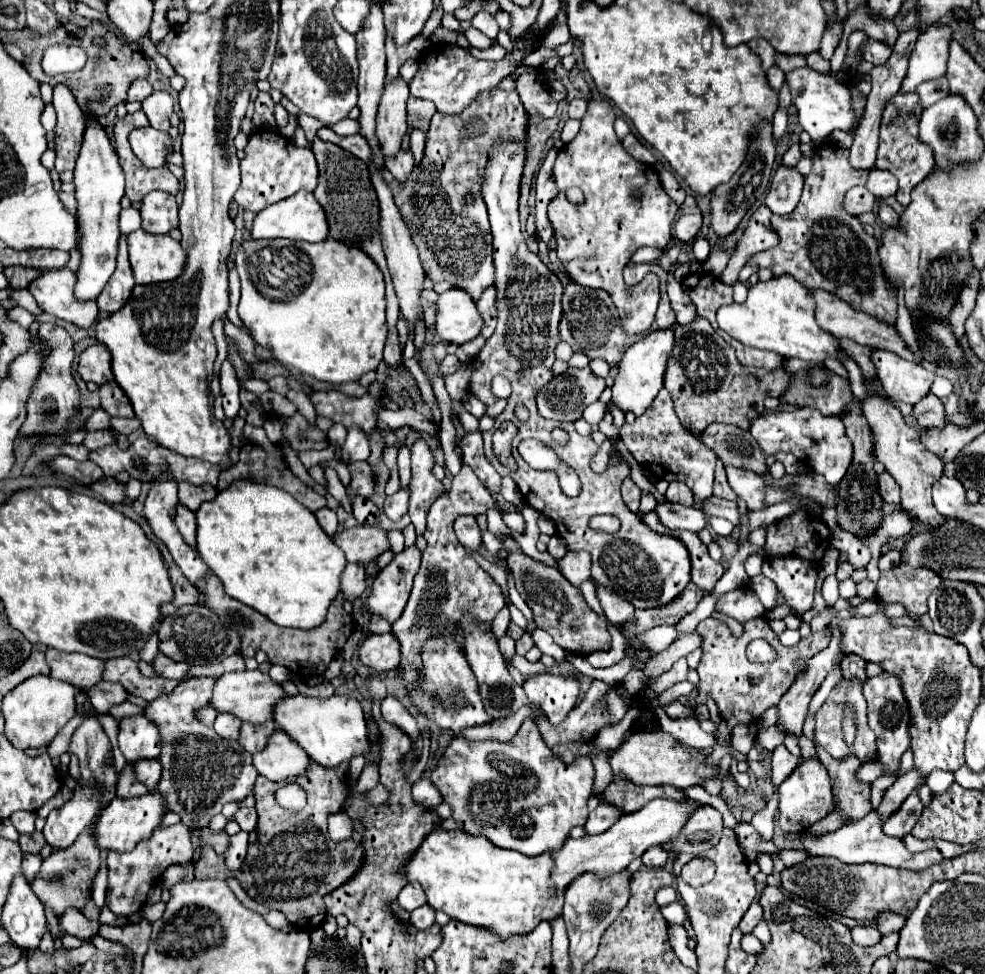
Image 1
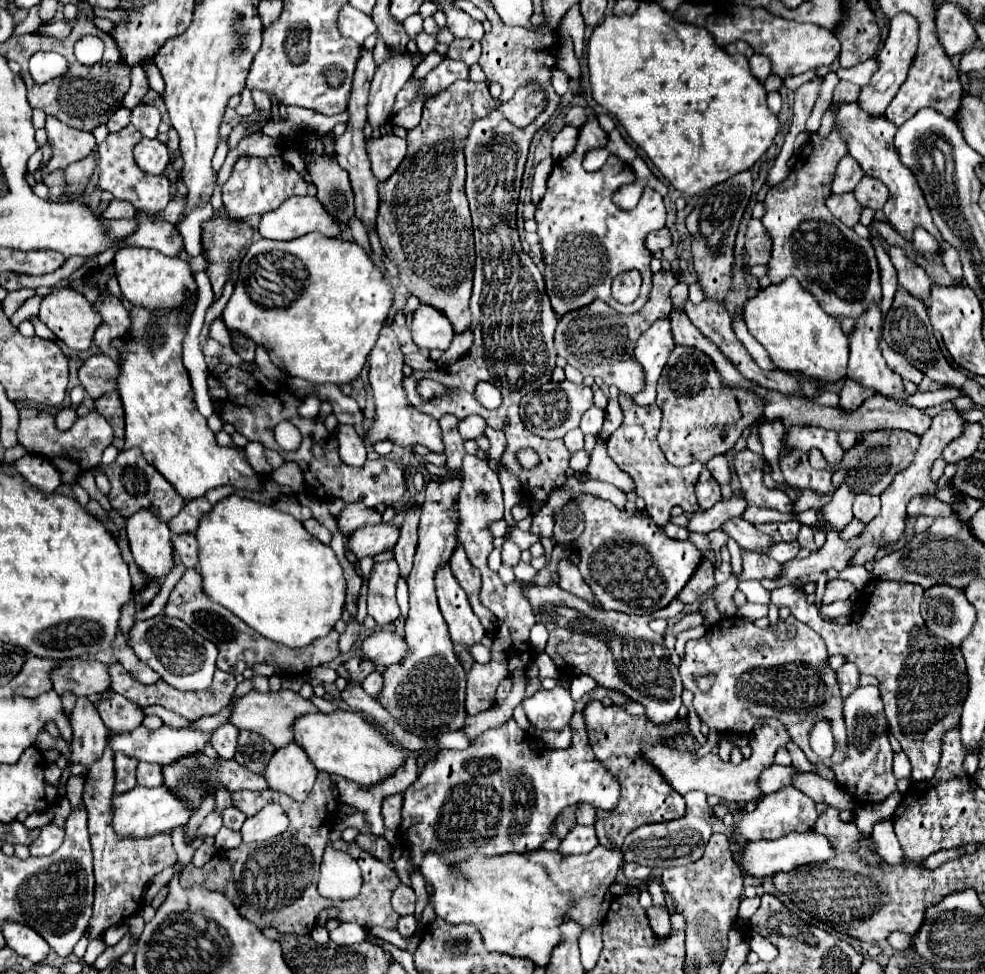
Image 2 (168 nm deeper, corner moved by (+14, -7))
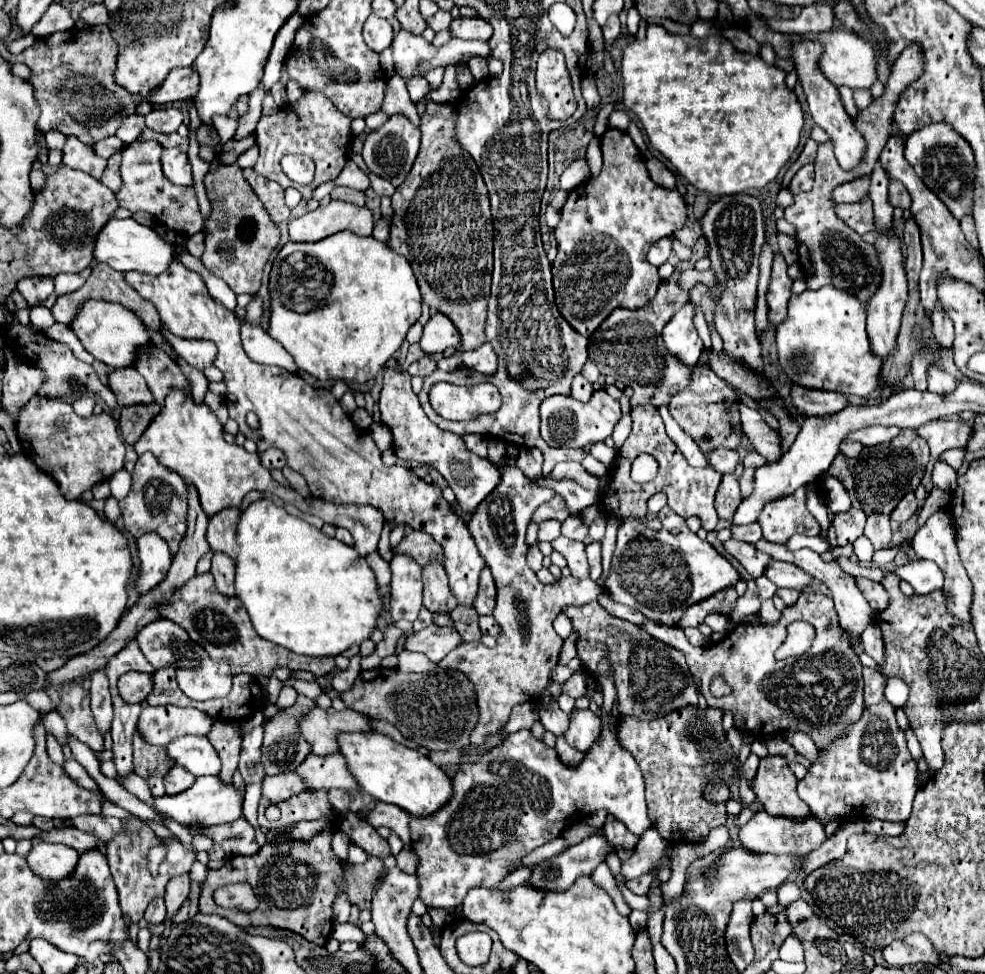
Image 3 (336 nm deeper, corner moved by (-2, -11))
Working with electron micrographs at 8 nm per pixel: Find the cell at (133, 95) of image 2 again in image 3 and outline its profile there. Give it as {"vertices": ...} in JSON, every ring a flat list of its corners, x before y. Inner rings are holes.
{"vertices":[[192,67,172,69,166,75,166,79,156,89,150,91,146,101,150,101,152,105,160,105,160,107,172,101,182,101,186,97,196,95,196,85,198,85,198,77]]}

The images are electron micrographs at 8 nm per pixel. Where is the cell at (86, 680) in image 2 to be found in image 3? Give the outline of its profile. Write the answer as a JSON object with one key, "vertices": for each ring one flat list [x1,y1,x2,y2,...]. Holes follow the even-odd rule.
{"vertices":[[128,671,118,679,118,693,126,703,142,703,152,691,152,675]]}

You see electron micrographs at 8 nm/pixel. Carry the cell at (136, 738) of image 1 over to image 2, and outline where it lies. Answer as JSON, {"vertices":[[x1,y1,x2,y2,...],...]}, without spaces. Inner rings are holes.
{"vertices":[[138,727,132,733,112,733,110,735,110,747,114,751,124,751,128,757,134,757,138,761,150,761,158,765,172,765,182,757,202,753,204,747,210,743,212,731,204,733,200,729,170,729,170,727,160,727,156,731,150,731,146,727]]}

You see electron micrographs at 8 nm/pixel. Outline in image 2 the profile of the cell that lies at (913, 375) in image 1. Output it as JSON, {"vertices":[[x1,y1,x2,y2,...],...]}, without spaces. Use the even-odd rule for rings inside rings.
{"vertices":[[876,303,876,305,870,305,870,309,866,309,864,315,860,315,856,319,856,325,854,325,854,331,850,337,848,377,858,381,864,387,874,389,876,393,880,393,884,397,900,397,904,393,902,377,886,365,886,361,880,353,880,335,882,335,882,307,880,307,880,303]]}

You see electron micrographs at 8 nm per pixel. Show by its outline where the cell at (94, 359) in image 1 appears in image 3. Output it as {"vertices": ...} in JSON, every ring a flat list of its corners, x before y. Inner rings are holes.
{"vertices":[[132,367,114,369,108,375,108,387,116,395,116,401,120,407,154,401,144,377,140,377,140,373,136,373,136,369,132,369]]}

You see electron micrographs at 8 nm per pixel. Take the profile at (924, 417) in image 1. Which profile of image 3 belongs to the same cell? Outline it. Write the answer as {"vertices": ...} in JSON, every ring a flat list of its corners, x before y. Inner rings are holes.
{"vertices":[[906,429,884,445,864,447,858,459,848,459,840,453,830,465,828,473,832,477,838,477,850,491,854,509,862,509,866,515,890,513,908,491,914,491,920,485,928,461,930,461,928,443,920,439,912,429]]}

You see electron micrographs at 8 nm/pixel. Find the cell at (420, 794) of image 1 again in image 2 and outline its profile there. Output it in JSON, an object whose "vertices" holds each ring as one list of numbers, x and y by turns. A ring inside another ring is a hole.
{"vertices":[[390,795,382,801,382,819,386,829,394,831,400,825,400,809,402,809,402,795]]}

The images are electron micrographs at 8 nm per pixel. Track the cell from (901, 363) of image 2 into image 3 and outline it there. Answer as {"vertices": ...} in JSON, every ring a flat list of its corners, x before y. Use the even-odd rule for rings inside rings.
{"vertices":[[930,365,928,367,928,391,932,393,948,393,956,387,956,379,948,375,944,369]]}

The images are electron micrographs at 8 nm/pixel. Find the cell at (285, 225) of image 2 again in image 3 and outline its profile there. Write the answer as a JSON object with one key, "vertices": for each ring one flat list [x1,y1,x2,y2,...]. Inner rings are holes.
{"vertices":[[330,201,316,211,296,217,288,223,292,241,320,241,338,231,350,229,356,235,372,235,372,213,366,207,356,207,346,201]]}

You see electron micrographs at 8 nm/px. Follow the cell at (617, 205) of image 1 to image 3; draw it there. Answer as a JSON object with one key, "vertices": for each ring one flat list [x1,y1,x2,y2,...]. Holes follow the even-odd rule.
{"vertices":[[606,129,606,133,600,137,600,149,604,155,600,175,590,177,586,183,582,183,568,195,560,211,560,223,554,229,554,237,558,241,558,255,552,263,556,305,562,317,584,337,590,337,592,331,600,325,600,321,604,321,604,317,612,313,612,309,640,309,656,297,660,275,658,267,650,265,646,259,648,249,654,241,674,235,674,231,682,229,688,217,682,195,676,189,662,189,650,179,644,157,636,149,628,133,618,129]]}

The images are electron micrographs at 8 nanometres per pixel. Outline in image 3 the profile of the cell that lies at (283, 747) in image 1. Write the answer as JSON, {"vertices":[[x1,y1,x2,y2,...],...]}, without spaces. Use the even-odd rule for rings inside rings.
{"vertices":[[310,753,298,767,296,773,302,777,308,791,320,789,360,789,354,783,354,777,348,773,346,761,340,753,332,755,314,755]]}

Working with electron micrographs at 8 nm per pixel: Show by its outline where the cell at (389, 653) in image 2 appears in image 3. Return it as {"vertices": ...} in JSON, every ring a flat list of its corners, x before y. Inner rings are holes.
{"vertices":[[430,625,428,629,408,635,404,649,426,653,432,663,440,663,460,641,462,639,456,629,440,629,438,625]]}

